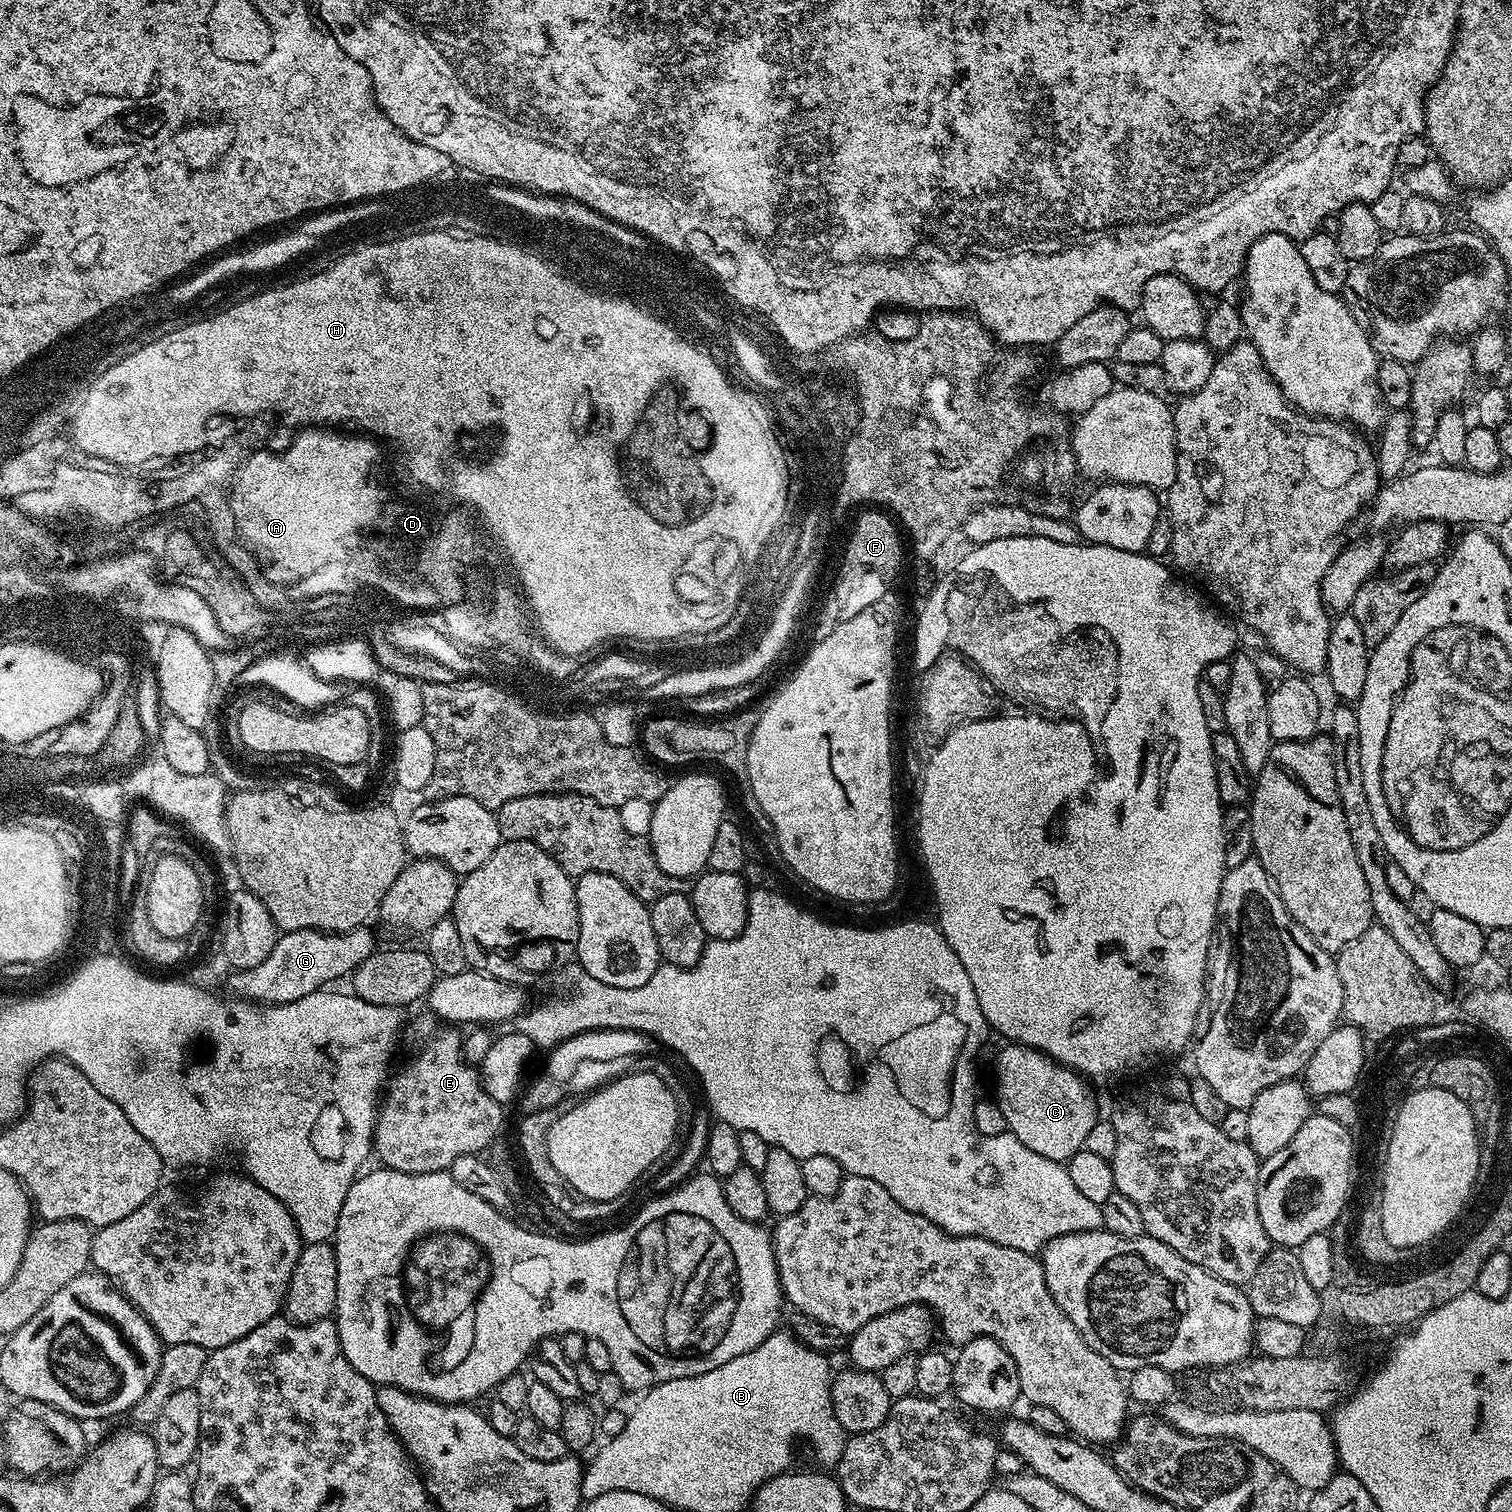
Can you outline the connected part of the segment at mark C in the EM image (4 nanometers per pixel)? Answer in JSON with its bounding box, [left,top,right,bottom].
[996,1042,1098,1162]

